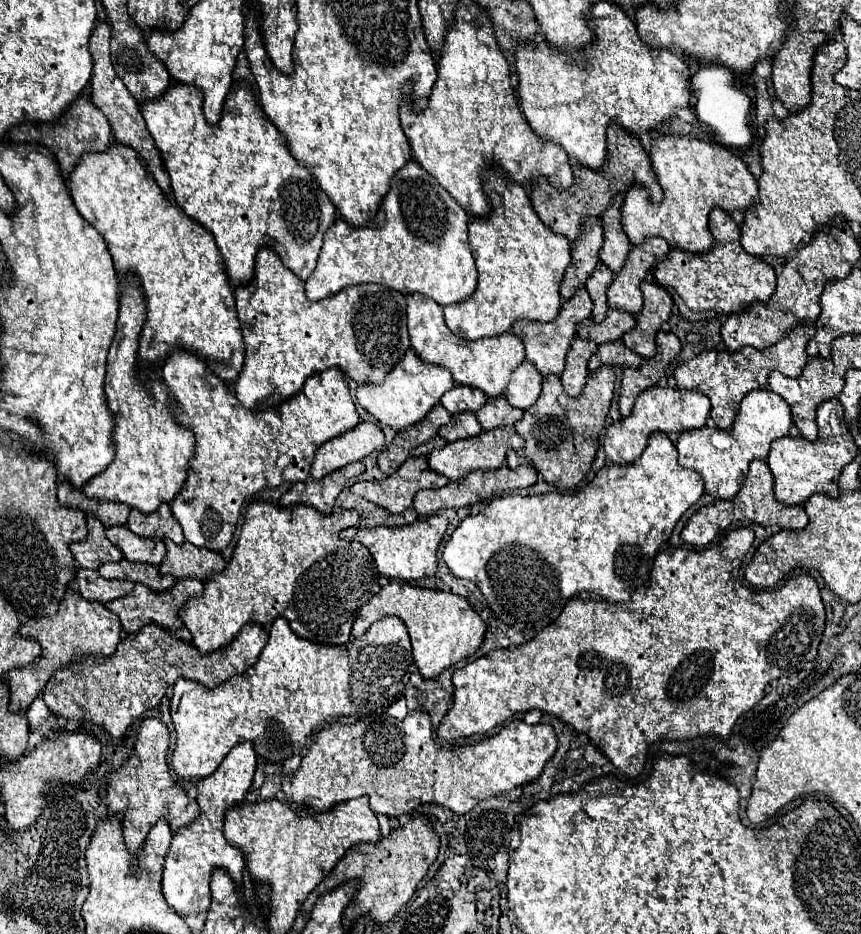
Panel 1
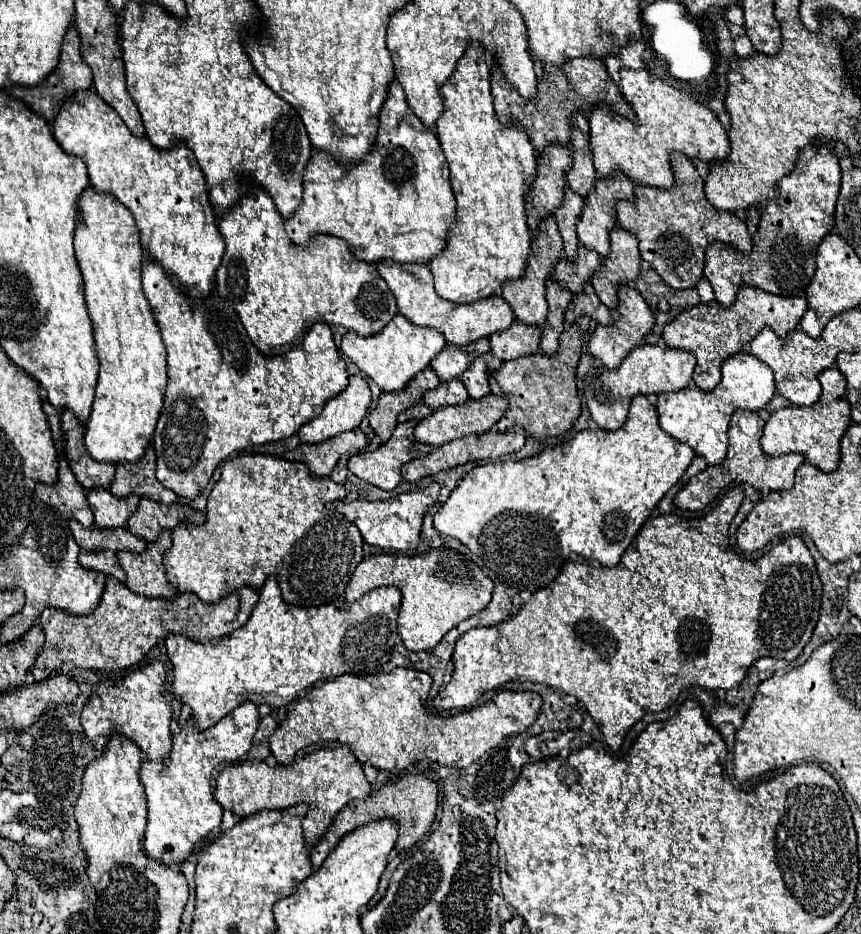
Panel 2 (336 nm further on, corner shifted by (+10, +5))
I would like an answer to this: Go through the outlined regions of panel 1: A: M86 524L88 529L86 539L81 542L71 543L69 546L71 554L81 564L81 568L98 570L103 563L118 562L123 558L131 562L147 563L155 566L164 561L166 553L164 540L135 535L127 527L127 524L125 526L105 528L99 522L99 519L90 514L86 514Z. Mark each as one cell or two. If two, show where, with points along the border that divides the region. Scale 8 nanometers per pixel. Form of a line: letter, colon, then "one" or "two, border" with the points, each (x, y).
A: two, border (106, 528), (105, 535), (124, 557)

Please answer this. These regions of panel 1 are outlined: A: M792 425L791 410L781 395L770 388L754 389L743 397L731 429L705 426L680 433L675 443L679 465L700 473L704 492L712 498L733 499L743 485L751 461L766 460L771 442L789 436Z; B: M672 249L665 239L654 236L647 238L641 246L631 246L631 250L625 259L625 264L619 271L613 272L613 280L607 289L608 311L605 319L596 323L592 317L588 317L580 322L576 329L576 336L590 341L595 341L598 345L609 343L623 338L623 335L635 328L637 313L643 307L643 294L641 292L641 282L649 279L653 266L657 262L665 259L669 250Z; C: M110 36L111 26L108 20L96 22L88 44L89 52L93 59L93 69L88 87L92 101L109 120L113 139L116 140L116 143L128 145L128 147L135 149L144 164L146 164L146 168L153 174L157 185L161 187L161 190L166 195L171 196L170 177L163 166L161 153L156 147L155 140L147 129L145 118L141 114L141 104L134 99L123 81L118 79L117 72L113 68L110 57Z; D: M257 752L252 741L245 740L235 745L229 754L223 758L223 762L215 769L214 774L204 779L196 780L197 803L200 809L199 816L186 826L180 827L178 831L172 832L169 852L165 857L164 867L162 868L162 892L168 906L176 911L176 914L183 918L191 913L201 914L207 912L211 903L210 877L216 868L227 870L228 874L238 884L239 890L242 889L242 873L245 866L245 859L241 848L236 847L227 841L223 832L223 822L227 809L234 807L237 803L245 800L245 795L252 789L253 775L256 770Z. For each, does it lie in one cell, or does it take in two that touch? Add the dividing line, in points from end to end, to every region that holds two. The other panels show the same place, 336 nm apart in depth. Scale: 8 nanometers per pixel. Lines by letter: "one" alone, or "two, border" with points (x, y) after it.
A: one
B: two, border (608, 306), (625, 310), (634, 316)
C: one
D: one

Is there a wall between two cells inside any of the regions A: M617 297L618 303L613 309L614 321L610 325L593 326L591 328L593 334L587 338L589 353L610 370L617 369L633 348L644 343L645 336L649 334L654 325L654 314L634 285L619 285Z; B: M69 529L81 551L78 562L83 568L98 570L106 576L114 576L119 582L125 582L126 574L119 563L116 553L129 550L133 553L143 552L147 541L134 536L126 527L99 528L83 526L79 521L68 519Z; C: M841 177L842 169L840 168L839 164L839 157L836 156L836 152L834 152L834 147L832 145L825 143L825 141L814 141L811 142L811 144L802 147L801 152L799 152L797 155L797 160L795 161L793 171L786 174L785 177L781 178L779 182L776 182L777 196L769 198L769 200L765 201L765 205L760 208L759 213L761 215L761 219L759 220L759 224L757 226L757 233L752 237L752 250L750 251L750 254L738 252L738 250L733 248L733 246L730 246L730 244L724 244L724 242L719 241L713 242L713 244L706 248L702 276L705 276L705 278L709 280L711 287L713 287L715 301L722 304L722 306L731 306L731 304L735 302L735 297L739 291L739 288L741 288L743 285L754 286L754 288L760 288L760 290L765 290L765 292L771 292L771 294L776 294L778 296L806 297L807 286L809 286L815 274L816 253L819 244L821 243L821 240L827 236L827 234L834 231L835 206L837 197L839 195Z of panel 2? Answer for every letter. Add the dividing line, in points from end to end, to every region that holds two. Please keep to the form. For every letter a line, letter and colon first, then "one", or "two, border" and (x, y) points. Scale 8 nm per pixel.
A: one
B: two, border (81, 549), (83, 548), (86, 551), (110, 549), (116, 552)
C: one

